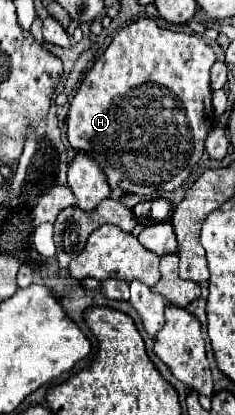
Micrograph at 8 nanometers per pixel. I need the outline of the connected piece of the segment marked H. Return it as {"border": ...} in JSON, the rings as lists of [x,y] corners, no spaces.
{"border":[[[139,19],[139,21],[129,23],[113,37],[111,45],[89,69],[89,73],[85,75],[83,83],[77,89],[77,95],[71,99],[69,115],[67,115],[67,139],[71,143],[71,147],[75,151],[83,151],[83,153],[91,155],[99,163],[99,167],[105,171],[105,175],[109,179],[109,187],[113,191],[121,189],[123,193],[137,193],[137,195],[145,195],[145,197],[151,197],[161,191],[175,191],[191,175],[191,169],[201,159],[201,155],[205,151],[205,139],[207,139],[209,127],[213,125],[215,115],[213,115],[213,107],[211,107],[211,87],[209,87],[209,69],[213,63],[215,63],[215,53],[199,35],[159,29],[153,19]]]}

